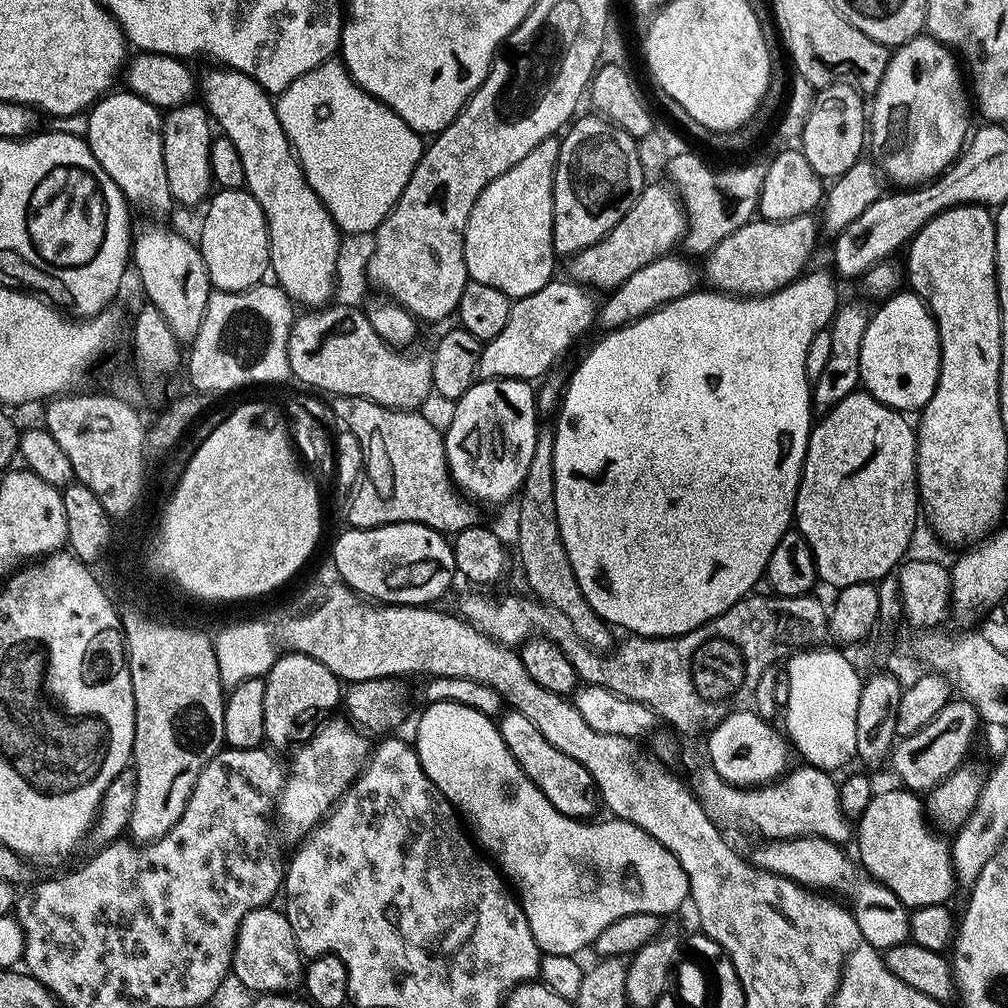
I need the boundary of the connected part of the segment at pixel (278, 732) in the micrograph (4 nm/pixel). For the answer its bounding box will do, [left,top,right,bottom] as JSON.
[263,650,342,749]

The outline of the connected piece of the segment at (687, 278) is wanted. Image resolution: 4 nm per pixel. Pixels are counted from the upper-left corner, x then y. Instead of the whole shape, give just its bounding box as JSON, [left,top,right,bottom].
[597,255,700,330]

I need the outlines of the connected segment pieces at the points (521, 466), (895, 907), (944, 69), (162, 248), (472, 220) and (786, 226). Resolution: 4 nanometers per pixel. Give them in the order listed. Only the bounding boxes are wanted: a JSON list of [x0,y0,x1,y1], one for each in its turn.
[[443,378,538,504],[750,836,909,950],[870,34,970,186],[130,224,214,342],[463,139,559,300],[702,214,818,296]]

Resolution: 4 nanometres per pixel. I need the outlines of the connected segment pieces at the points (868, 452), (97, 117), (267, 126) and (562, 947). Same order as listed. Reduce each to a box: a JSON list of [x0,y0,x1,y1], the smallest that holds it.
[[794,390,918,590],[86,90,174,212],[198,66,342,310],[414,703,691,956]]

